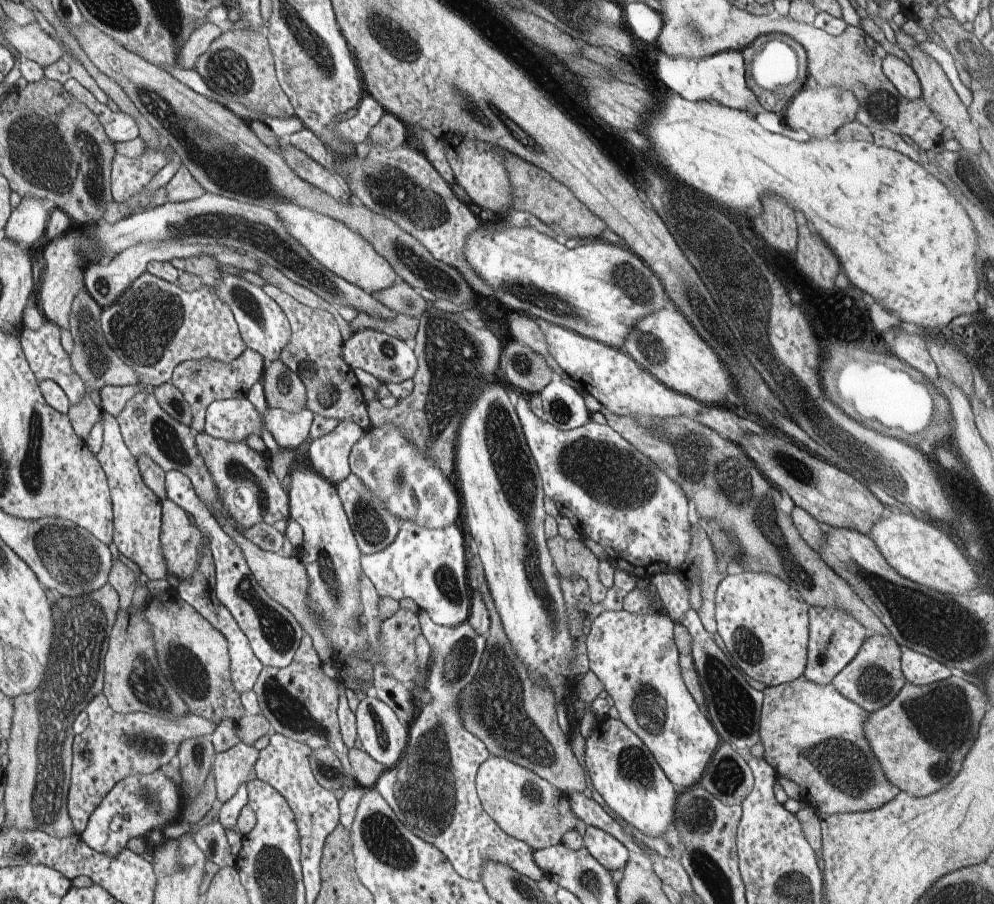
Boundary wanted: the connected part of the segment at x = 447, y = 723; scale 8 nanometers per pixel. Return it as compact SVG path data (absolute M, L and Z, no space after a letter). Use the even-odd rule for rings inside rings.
M419 609L417 615L421 624L421 634L426 637L432 651L432 658L434 658L434 664L430 668L428 686L425 687L425 690L431 692L432 702L429 705L420 705L416 718L408 726L408 744L403 750L400 760L393 767L386 768L376 780L373 788L386 800L402 824L405 824L422 840L438 848L452 863L454 870L465 879L480 881L485 863L493 861L505 864L538 882L544 877L544 874L533 859L533 848L529 848L525 842L507 835L482 806L475 787L475 778L481 764L491 754L482 740L464 728L458 710L457 696L476 676L484 649L487 646L487 637L477 633L468 621L455 627L445 627L436 624L425 610Z

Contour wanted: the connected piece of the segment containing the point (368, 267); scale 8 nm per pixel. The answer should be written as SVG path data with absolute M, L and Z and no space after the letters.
M282 201L275 206L274 212L282 220L287 231L306 250L328 270L359 286L368 294L380 293L390 288L398 278L392 265L371 247L356 231L336 219L322 213L302 208L290 201Z

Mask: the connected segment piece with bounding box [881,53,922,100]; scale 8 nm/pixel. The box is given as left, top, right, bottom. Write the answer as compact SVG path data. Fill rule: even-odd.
M889 53L881 59L881 63L886 78L894 84L904 98L916 100L922 97L921 84L912 65Z

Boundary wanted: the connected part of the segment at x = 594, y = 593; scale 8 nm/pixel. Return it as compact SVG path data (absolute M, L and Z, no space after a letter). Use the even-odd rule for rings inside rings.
M555 534L547 539L547 545L559 574L568 579L584 579L592 602L602 602L605 589L598 578L600 560L583 543L583 539L566 540Z

